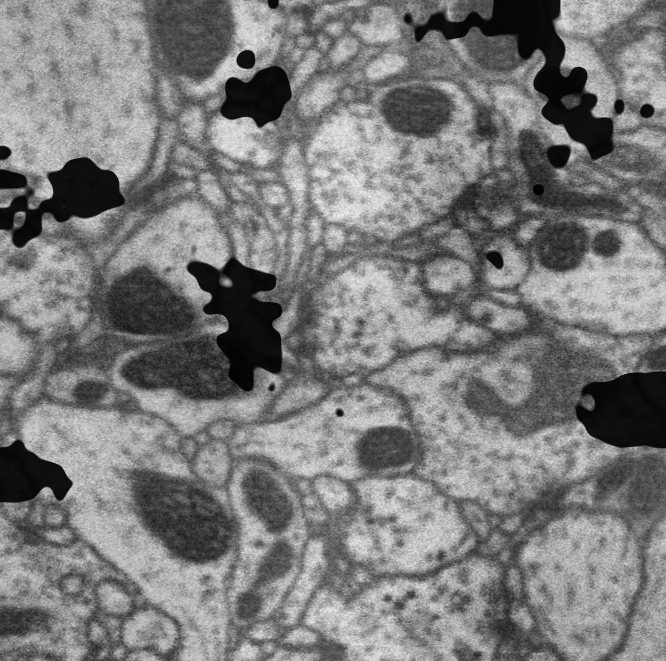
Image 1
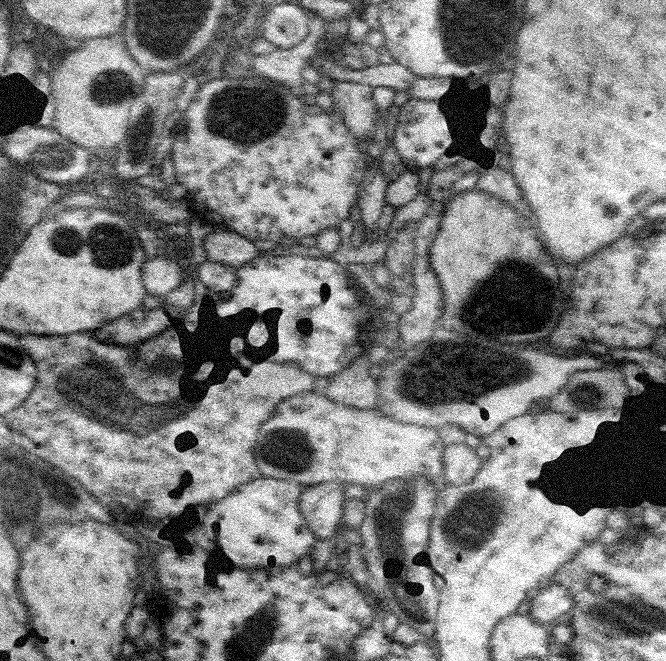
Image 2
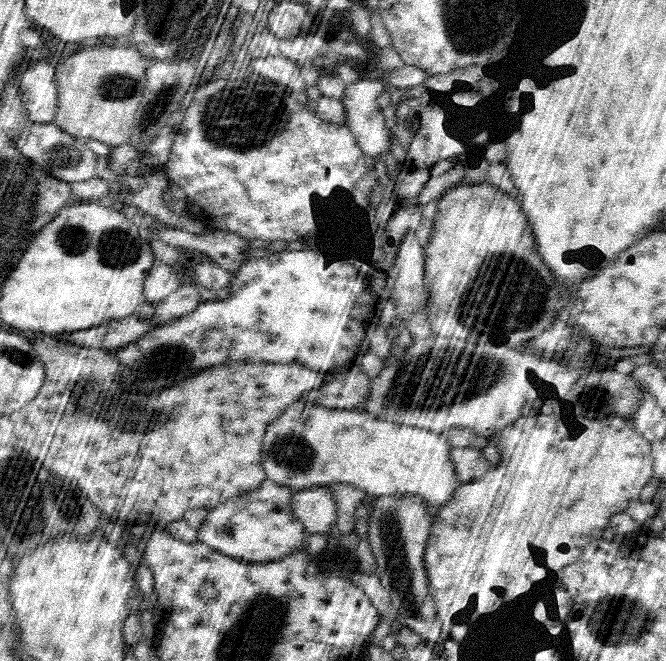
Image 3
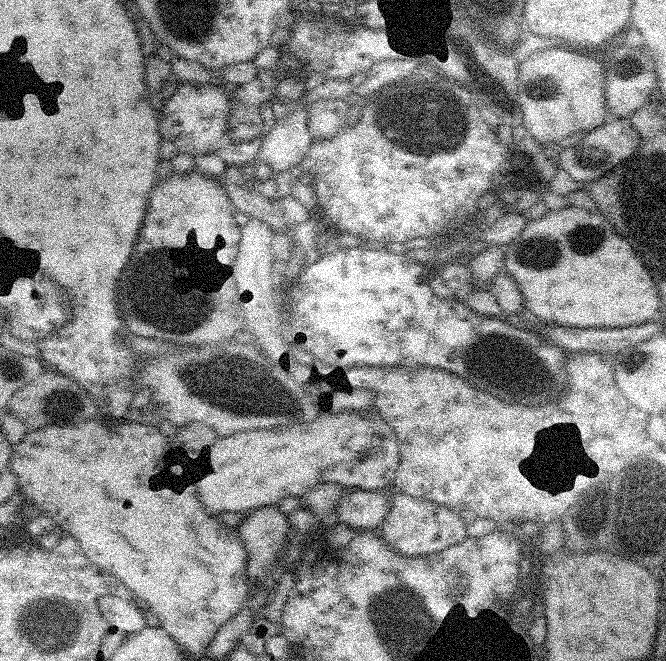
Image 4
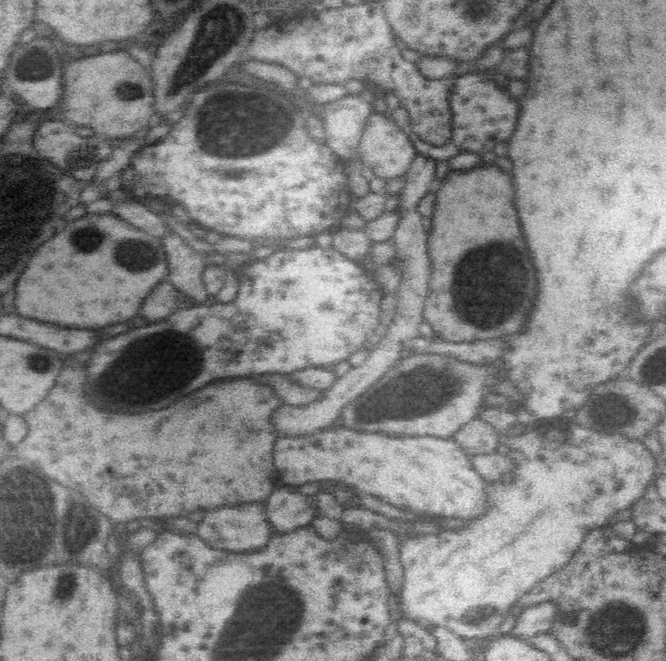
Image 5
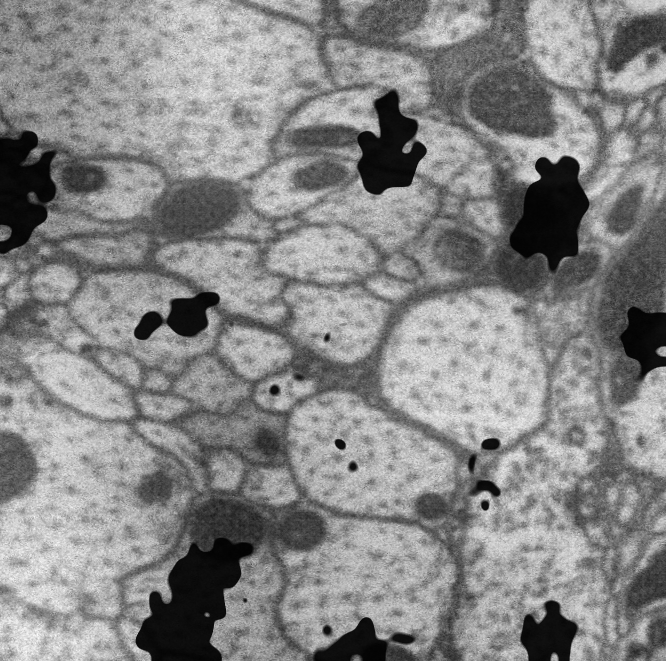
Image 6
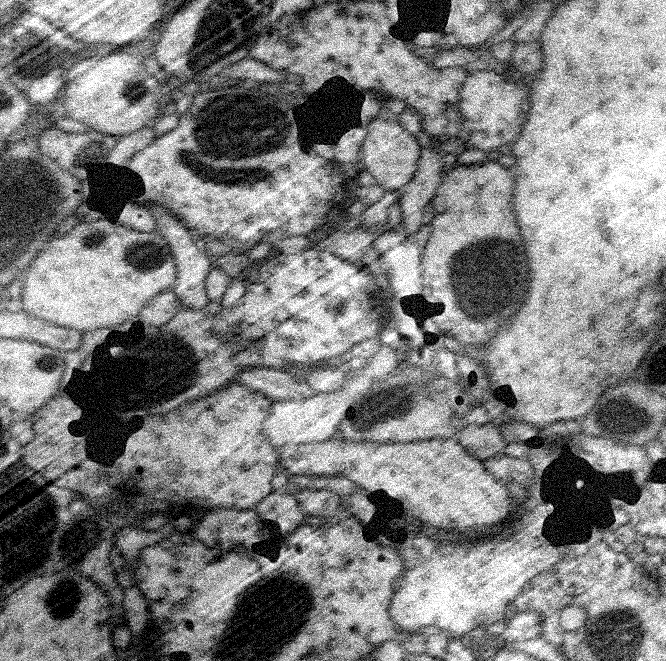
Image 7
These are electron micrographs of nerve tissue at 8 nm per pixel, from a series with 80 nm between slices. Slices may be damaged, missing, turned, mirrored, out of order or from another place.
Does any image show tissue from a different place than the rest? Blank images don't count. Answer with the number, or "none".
6

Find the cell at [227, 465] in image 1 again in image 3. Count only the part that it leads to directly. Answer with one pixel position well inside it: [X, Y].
[470, 465]

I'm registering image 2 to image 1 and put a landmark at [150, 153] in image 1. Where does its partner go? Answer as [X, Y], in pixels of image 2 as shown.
[515, 153]

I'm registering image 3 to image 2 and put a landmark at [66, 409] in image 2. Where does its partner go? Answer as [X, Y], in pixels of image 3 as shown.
[66, 409]

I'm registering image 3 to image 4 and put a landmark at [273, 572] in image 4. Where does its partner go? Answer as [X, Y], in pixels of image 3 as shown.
[392, 572]

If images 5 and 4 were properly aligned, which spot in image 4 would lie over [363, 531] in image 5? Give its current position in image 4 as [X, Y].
[302, 531]

